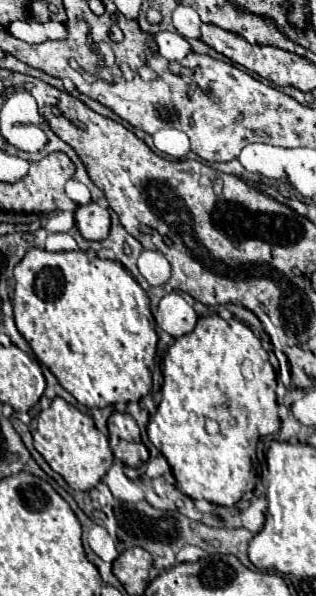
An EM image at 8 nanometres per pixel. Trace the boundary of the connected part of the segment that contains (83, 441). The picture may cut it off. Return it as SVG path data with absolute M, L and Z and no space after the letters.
M55 397L51 405L39 413L37 429L33 433L33 445L43 455L47 465L55 473L59 473L71 489L77 491L93 489L113 465L109 439L95 427L89 415L81 413L77 407L61 397Z

